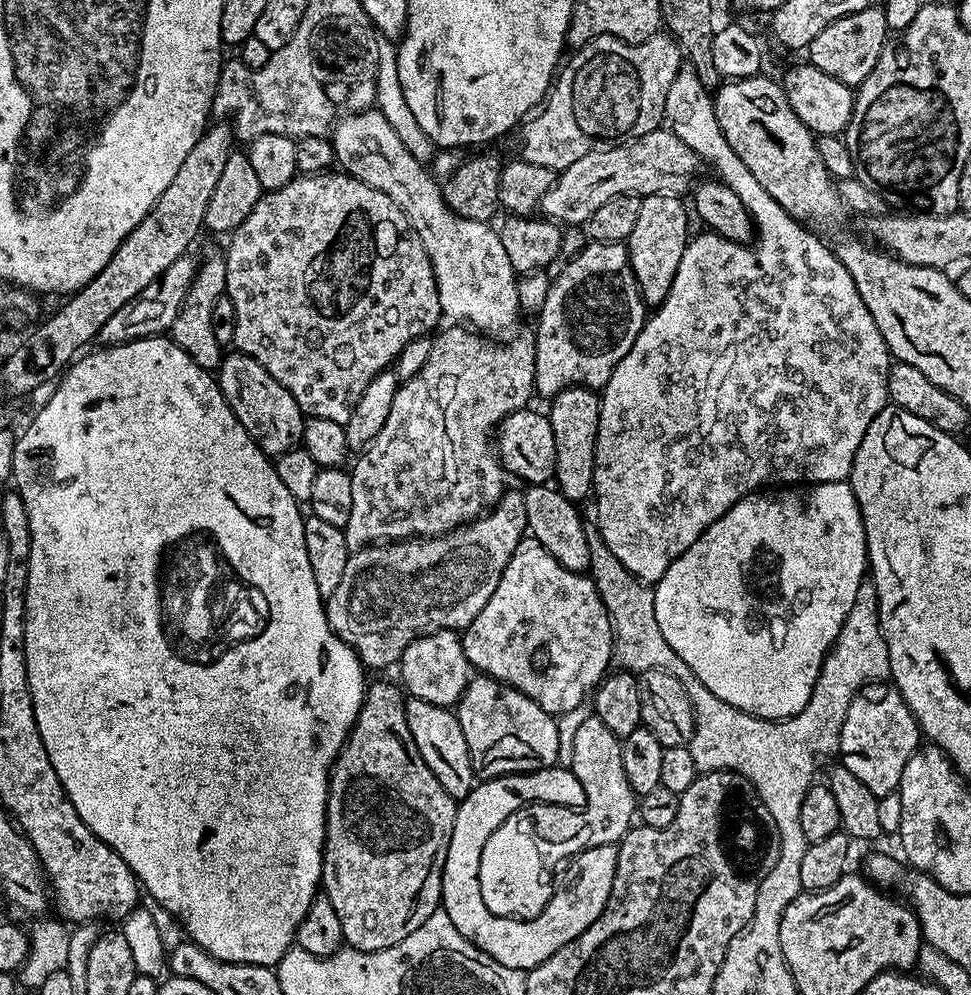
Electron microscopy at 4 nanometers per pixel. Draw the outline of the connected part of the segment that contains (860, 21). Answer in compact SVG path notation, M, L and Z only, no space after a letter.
M877 6L846 14L830 22L830 26L826 26L826 30L822 30L822 34L818 34L818 38L814 38L814 42L808 44L806 55L815 68L822 70L822 74L830 74L830 78L838 78L838 82L849 86L859 86L866 82L866 74L874 70L889 40L890 29L886 22L886 14L883 7Z

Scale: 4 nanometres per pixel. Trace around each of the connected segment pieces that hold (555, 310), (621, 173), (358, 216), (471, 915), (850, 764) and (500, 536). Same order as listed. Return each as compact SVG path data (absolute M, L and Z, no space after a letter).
M588 242L585 245L557 274L556 281L549 286L548 293L544 296L544 305L540 308L540 321L536 324L536 332L534 331L534 382L535 391L539 395L541 392L545 398L557 396L563 388L603 390L610 382L618 362L622 362L630 346L634 346L646 319L646 305L628 261L627 247L623 243Z
M661 126L628 144L617 144L615 148L586 154L586 158L580 158L555 177L551 190L540 200L538 208L539 211L545 212L543 215L549 221L557 225L584 226L587 225L590 214L594 214L598 206L610 202L610 198L643 198L654 194L680 196L687 193L697 179L696 167L701 167L701 164L700 157L694 150L690 150L690 146L686 146L686 142L682 142L682 138L678 138L667 127Z
M343 170L319 172L316 176L297 174L293 180L286 182L273 192L265 191L260 201L246 214L246 222L238 226L230 234L232 240L228 244L228 252L223 253L226 266L226 295L234 302L234 348L235 351L254 358L274 377L290 394L294 394L294 402L303 410L305 417L330 418L330 422L345 424L350 422L350 414L354 414L354 406L358 406L358 398L362 398L362 390L370 386L370 382L382 371L391 369L394 361L402 354L402 350L411 340L419 336L427 336L439 320L442 320L440 303L438 302L438 286L434 278L434 270L422 242L416 237L415 230L404 217L404 211L382 190L374 190L374 186L366 186L358 178L348 175Z
M539 768L537 772L515 772L512 776L495 776L492 780L481 779L479 783L472 787L470 794L465 800L459 801L456 805L456 817L454 818L454 834L450 834L450 850L446 850L446 862L442 870L442 886L440 887L440 902L446 914L450 914L450 922L454 922L454 930L462 934L479 952L484 952L494 962L502 962L502 966L510 966L527 970L536 968L550 954L562 950L582 930L586 930L596 921L598 914L606 906L610 898L610 886L614 886L614 874L618 866L618 847L616 844L603 844L587 848L581 852L575 860L569 863L562 876L562 886L548 898L547 906L532 920L518 920L514 916L495 916L486 910L484 901L484 891L480 889L480 879L478 878L478 866L482 862L482 846L490 838L492 831L505 820L506 817L514 814L514 810L521 808L525 804L562 804L571 808L585 807L583 795L578 794L576 776L571 768Z
M891 682L867 684L856 691L856 696L850 702L850 710L846 710L846 722L842 722L838 749L839 763L846 770L850 770L850 774L858 777L879 798L899 789L902 770L906 770L906 762L910 762L910 758L915 754L916 749L921 747L921 744L921 730L916 724L910 706L906 706L896 685Z
M505 491L500 501L478 519L462 524L445 536L409 538L370 544L366 548L355 549L346 562L342 582L338 590L327 597L326 611L333 632L356 651L365 669L388 668L397 663L406 646L417 636L428 632L440 632L444 628L463 630L478 618L482 606L490 602L490 594L498 587L506 562L518 550L518 542L525 539L528 532L526 502L523 491Z

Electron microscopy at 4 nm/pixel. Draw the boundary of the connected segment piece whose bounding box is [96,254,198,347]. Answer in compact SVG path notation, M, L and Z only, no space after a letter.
M190 254L180 256L177 262L172 263L162 275L146 286L142 293L136 295L130 302L126 302L121 309L116 310L113 317L99 331L97 343L103 347L112 347L171 331L174 318L184 305L185 296L196 276L198 262L191 256Z

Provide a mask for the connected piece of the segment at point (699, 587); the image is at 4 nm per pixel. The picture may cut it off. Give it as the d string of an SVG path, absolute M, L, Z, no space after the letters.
M839 480L838 482L826 482L825 484L813 484L811 486L784 486L779 490L760 490L751 496L743 496L733 508L726 510L726 514L722 514L722 518L715 520L700 535L698 542L694 542L694 546L690 546L690 550L686 550L681 556L674 558L674 562L670 562L670 570L666 570L666 574L662 574L662 578L652 588L654 618L658 618L658 630L662 630L662 638L666 638L666 642L670 642L674 654L678 654L678 658L682 658L682 662L686 662L686 666L690 666L692 673L699 678L702 686L706 686L706 690L710 690L710 694L722 698L722 702L726 702L738 710L749 712L751 716L760 716L764 720L787 720L788 717L801 712L806 706L806 702L810 702L810 694L818 682L820 667L824 665L824 659L828 656L828 651L830 651L833 642L836 641L842 630L842 622L846 622L846 618L850 614L850 606L854 606L854 598L858 598L858 586L862 586L866 582L867 568L868 547L866 546L866 534L864 533L864 519L860 513L858 502L854 498L851 483Z

